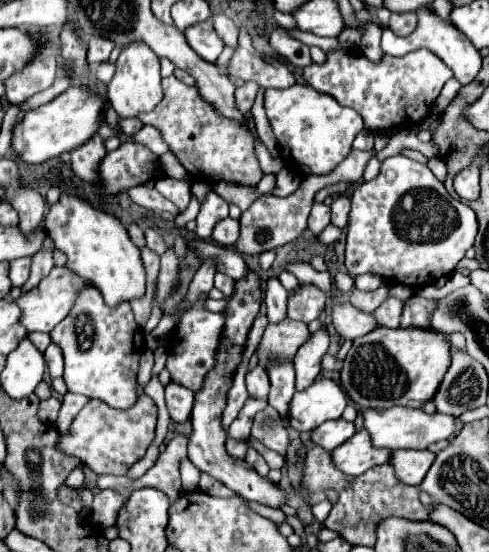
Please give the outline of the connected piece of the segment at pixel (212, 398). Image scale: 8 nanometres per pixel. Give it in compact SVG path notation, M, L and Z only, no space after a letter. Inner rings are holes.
M249 271L243 279L235 281L235 289L233 289L231 297L227 299L227 307L223 311L225 327L223 327L219 349L217 349L215 367L207 373L203 387L195 393L195 403L193 403L193 411L191 411L193 433L189 437L189 459L199 471L205 471L205 473L213 475L215 479L223 481L229 489L233 489L245 501L257 501L265 507L281 509L287 503L287 493L281 489L281 485L269 481L267 477L261 477L251 465L245 465L245 461L233 459L227 455L227 451L225 451L227 431L221 425L221 417L223 417L223 411L227 407L227 395L229 395L229 389L233 385L233 377L237 373L237 367L243 361L247 335L253 327L255 317L259 315L261 299L263 299L261 279L255 271Z

